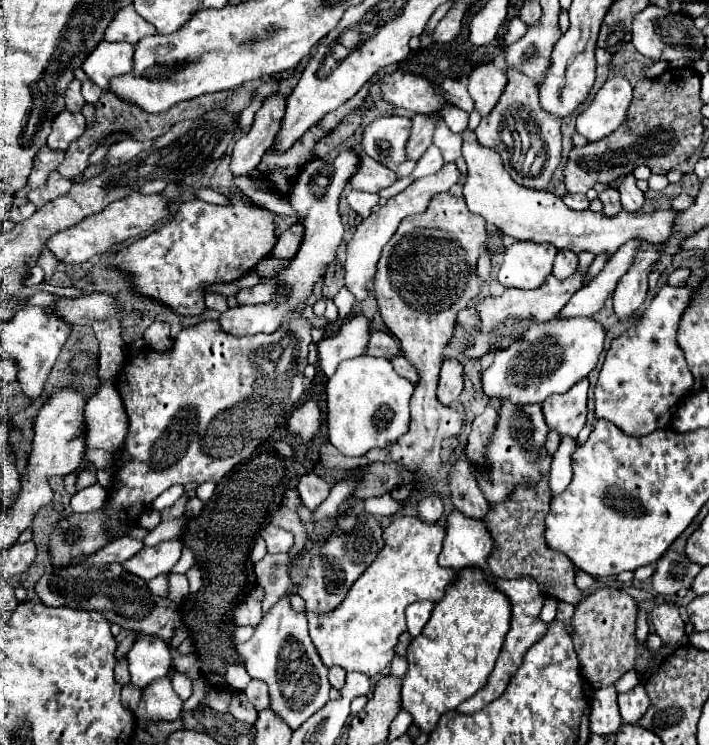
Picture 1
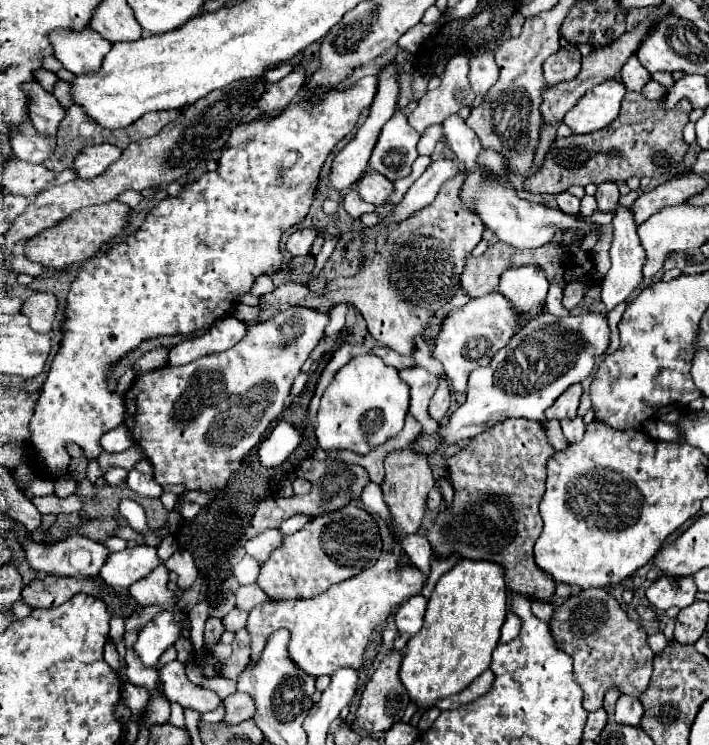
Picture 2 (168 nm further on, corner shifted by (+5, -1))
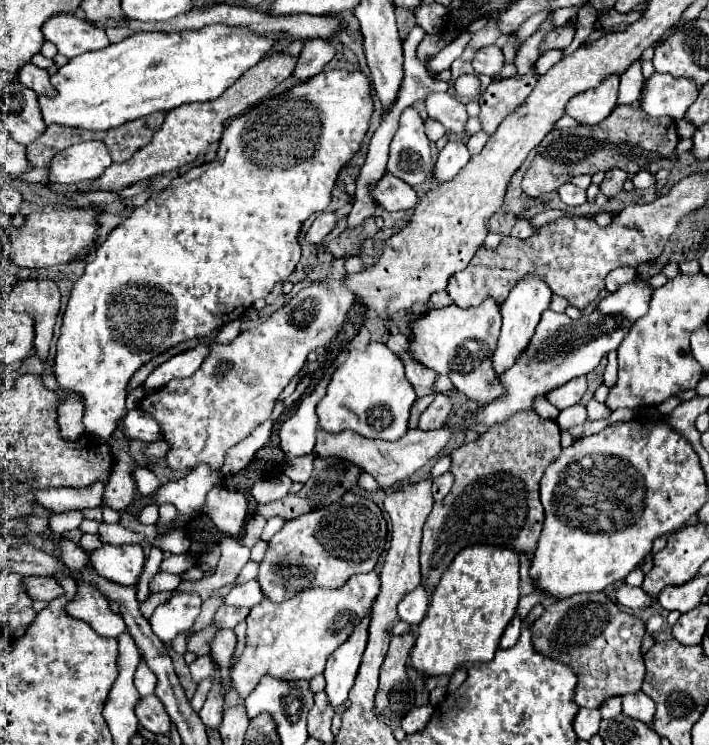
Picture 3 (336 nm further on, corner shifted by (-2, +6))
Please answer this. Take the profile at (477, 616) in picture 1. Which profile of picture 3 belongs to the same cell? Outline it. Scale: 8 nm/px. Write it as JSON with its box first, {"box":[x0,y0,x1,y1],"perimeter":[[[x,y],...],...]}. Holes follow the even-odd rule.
{"box":[411,545,519,677],"perimeter":[[[469,545],[457,553],[453,563],[443,571],[441,581],[429,601],[429,611],[419,623],[417,641],[411,649],[411,665],[425,677],[453,675],[459,667],[471,667],[475,661],[491,661],[499,639],[513,619],[519,601],[519,555],[509,547]]]}

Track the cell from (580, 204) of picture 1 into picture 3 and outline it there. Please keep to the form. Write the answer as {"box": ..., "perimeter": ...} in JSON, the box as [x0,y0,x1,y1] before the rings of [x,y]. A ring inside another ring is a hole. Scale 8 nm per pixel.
{"box":[559,183,587,205],"perimeter":[[[565,183],[563,187],[559,187],[559,197],[565,205],[583,205],[587,201],[585,189],[579,189],[571,183]]]}

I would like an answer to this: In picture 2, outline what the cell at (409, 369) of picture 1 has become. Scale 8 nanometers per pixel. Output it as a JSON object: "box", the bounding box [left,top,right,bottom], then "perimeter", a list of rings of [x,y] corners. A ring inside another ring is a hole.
{"box":[400,366,448,450],"perimeter":[[[420,366],[400,370],[400,378],[410,387],[409,413],[422,424],[422,434],[438,440],[438,450],[446,450],[448,442],[440,438],[440,424],[428,414],[430,398],[438,386],[438,376],[430,374]]]}

